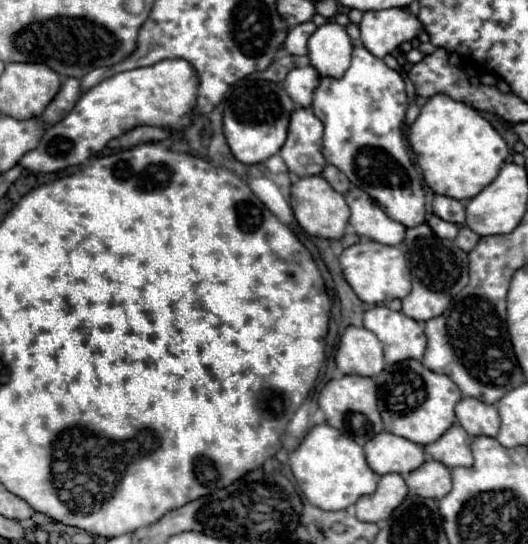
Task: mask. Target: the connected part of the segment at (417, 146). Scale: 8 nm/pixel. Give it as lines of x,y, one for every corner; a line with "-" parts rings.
443,93
433,95
421,107
419,117
409,127
409,143
427,185
435,193
459,201
467,201
485,189
497,177
497,171
509,155
505,139
479,111

